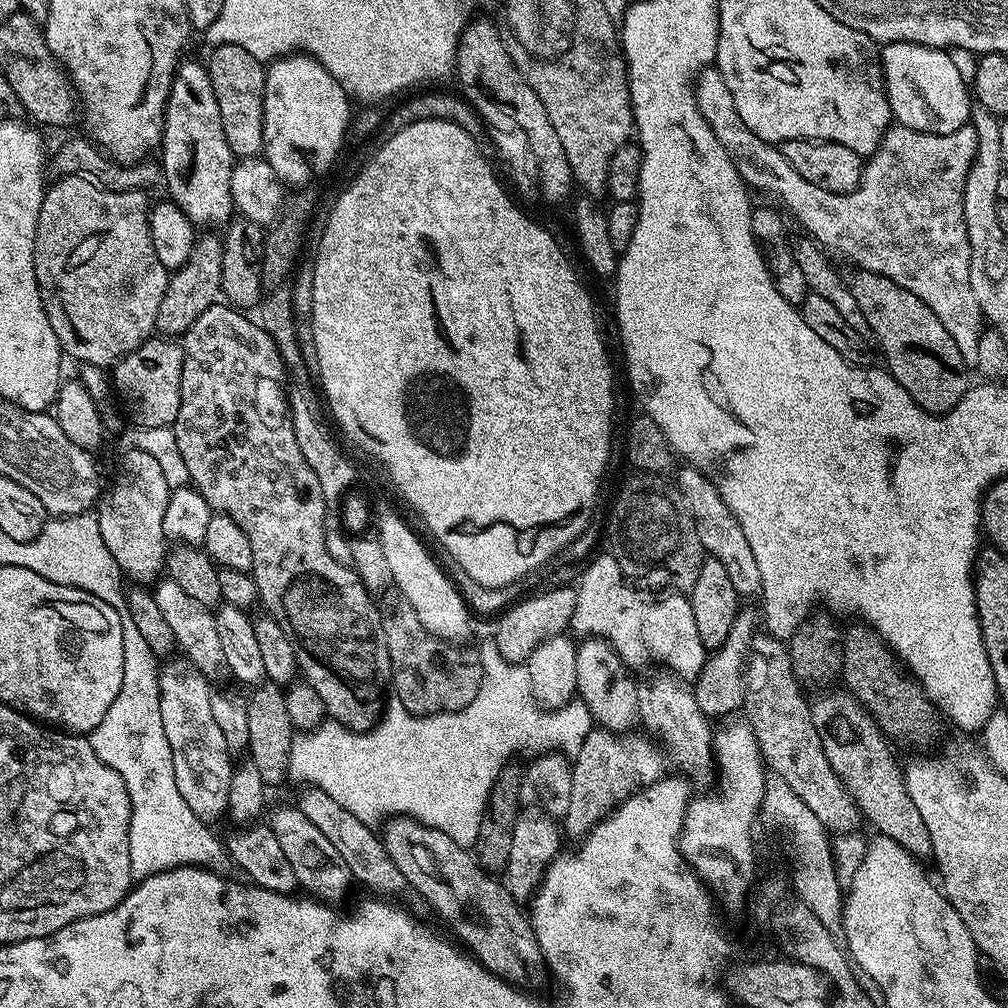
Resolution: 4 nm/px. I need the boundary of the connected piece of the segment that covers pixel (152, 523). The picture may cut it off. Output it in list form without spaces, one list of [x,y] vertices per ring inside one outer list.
[[[129,447],[120,460],[120,473],[112,485],[103,489],[95,509],[102,542],[116,559],[121,573],[140,586],[152,586],[161,579],[166,568],[166,537],[162,518],[166,518],[166,502],[170,487],[157,459],[142,449]]]

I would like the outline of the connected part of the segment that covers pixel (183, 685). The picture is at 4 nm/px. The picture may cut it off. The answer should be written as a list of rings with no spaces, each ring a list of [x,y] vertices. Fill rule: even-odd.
[[[168,658],[159,665],[160,674],[160,709],[162,710],[162,730],[166,734],[166,742],[170,742],[170,754],[174,762],[174,782],[178,782],[178,794],[186,798],[186,806],[194,810],[200,820],[213,822],[228,810],[228,795],[230,794],[230,778],[234,767],[233,753],[226,746],[226,737],[218,727],[214,718],[214,710],[210,710],[213,685],[209,677],[192,665],[186,658]]]

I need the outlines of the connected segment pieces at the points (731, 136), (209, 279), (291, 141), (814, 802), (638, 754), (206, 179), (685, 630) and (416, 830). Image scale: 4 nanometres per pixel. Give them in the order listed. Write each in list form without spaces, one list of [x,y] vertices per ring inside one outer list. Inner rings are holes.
[[[708,70],[699,77],[696,101],[702,118],[706,118],[710,130],[714,130],[714,138],[722,142],[722,150],[730,154],[730,162],[734,162],[738,174],[749,189],[756,191],[757,188],[758,191],[773,196],[777,200],[775,203],[789,217],[792,215],[808,231],[805,233],[815,240],[829,257],[841,256],[842,259],[856,264],[852,266],[857,269],[884,276],[888,273],[888,252],[890,252],[890,260],[894,262],[892,264],[894,274],[894,266],[898,266],[896,272],[902,270],[904,258],[906,262],[910,260],[914,262],[918,256],[922,256],[918,252],[928,252],[928,248],[934,248],[932,250],[934,254],[940,252],[940,240],[958,240],[960,236],[952,238],[946,236],[948,226],[954,226],[956,232],[962,232],[962,228],[966,228],[966,220],[962,214],[962,194],[966,186],[966,174],[974,162],[978,146],[976,131],[971,123],[963,124],[958,130],[950,130],[950,134],[919,132],[893,123],[872,155],[864,160],[860,185],[853,192],[838,194],[827,192],[818,186],[810,186],[810,182],[806,182],[806,178],[802,178],[802,174],[798,174],[798,170],[794,170],[794,166],[790,166],[786,158],[782,158],[780,149],[775,143],[758,138],[754,130],[750,130],[750,126],[742,122],[734,106],[734,94],[730,94],[730,86],[726,86],[719,72]]]
[[[199,235],[193,243],[190,258],[171,273],[155,319],[156,329],[161,335],[168,338],[181,337],[199,314],[217,301],[221,293],[221,246],[221,239],[217,235]]]
[[[287,54],[267,65],[264,74],[263,159],[288,186],[308,186],[336,160],[349,135],[350,97],[312,56]]]
[[[771,634],[753,636],[748,668],[744,671],[742,712],[754,730],[767,771],[774,772],[777,781],[790,786],[829,833],[855,833],[856,827],[862,824],[860,810],[838,774],[834,774],[834,766],[826,762],[822,738],[814,730],[810,700],[804,695],[805,689],[792,669],[787,643]]]
[[[593,726],[582,742],[582,750],[571,761],[570,810],[562,817],[562,828],[575,838],[583,838],[598,821],[641,788],[664,778],[666,758],[659,745],[645,733],[623,732],[607,726]]]
[[[185,59],[176,65],[176,73],[172,79],[168,101],[164,107],[164,132],[158,145],[158,160],[163,165],[164,183],[167,195],[190,218],[193,226],[200,224],[227,225],[234,212],[232,195],[230,194],[230,174],[234,157],[226,142],[226,134],[222,126],[222,114],[218,114],[218,102],[214,98],[214,86],[210,86],[210,74],[203,63]]]
[[[593,555],[579,573],[571,631],[580,638],[601,636],[608,640],[630,670],[654,662],[675,672],[685,682],[695,681],[704,665],[706,650],[702,638],[698,638],[691,599],[684,594],[645,594],[628,583],[612,555],[600,555]]]
[[[393,816],[383,821],[382,827],[386,854],[390,854],[398,870],[402,870],[402,876],[406,878],[409,887],[415,889],[460,935],[459,943],[485,968],[489,968],[509,984],[517,986],[527,985],[527,980],[536,980],[540,975],[545,975],[544,955],[536,941],[531,919],[525,913],[524,916],[520,913],[520,908],[516,905],[519,904],[517,897],[513,896],[499,879],[496,881],[492,877],[493,873],[485,868],[465,845],[454,842],[450,834],[434,826],[418,822],[413,816]]]

